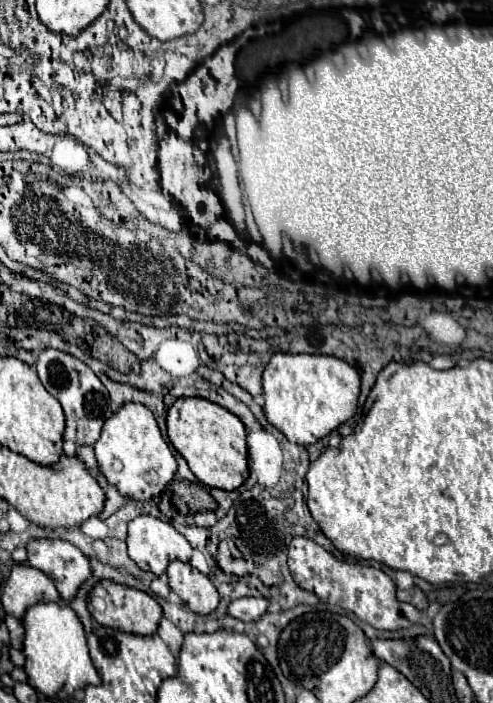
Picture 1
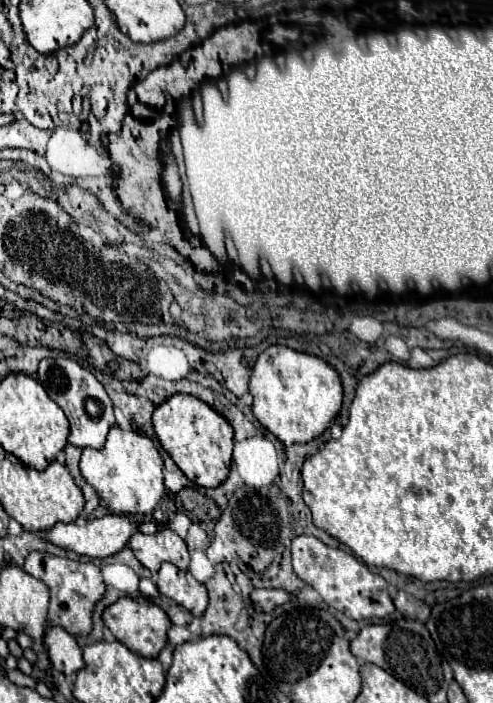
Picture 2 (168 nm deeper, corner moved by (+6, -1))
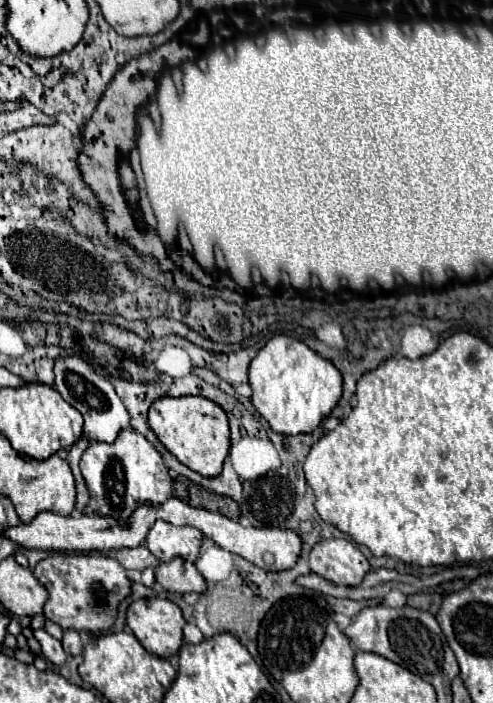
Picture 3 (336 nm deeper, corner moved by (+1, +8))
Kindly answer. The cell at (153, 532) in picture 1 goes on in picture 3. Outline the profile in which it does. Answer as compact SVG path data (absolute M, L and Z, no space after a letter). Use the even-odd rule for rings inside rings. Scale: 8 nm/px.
M156 520L148 532L148 550L162 562L182 558L194 562L202 546L204 534L192 526L174 526L164 520Z

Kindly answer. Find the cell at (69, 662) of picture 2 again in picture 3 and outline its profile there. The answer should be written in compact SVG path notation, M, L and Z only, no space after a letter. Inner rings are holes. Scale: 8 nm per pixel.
M66 630L64 638L62 638L62 644L64 644L64 650L70 656L80 656L82 654L82 640L80 640L76 630Z

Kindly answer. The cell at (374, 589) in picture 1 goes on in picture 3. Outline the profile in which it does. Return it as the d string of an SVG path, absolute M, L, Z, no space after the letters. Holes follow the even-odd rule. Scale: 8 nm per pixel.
M322 540L310 552L310 570L340 586L358 586L370 570L364 554L348 540Z

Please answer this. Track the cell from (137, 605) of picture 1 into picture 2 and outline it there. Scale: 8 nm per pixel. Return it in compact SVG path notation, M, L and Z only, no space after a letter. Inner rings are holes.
M121 597L117 599L113 605L109 605L103 611L103 623L105 627L111 629L111 633L123 643L129 645L129 649L133 649L133 653L143 655L143 657L157 657L159 651L163 649L167 637L167 629L171 625L167 613L155 605L151 599L143 599L139 597Z

